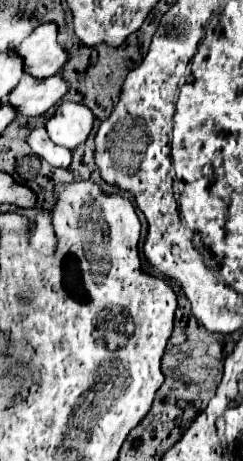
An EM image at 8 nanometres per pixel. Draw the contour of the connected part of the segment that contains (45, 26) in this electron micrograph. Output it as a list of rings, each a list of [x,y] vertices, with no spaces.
[[[42,22],[16,48],[18,54],[22,54],[22,58],[26,60],[26,72],[30,72],[38,78],[48,78],[66,66],[70,54],[58,42],[56,34],[58,34],[58,24]]]

